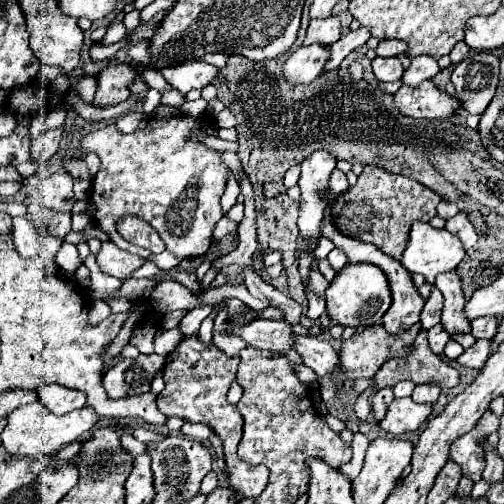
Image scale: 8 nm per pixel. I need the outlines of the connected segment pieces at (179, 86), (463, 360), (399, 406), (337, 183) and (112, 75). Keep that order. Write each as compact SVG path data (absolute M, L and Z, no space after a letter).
M184 62L180 66L170 66L162 70L168 84L172 84L178 92L186 94L190 90L202 90L212 84L218 74L218 68L206 62Z
M476 340L476 344L468 350L464 350L462 356L458 356L458 362L468 368L482 368L490 356L492 340Z
M394 398L388 406L386 416L378 422L382 430L398 436L404 432L414 432L430 414L432 406L416 404L412 398Z
M334 168L332 170L332 174L330 174L330 190L334 192L334 194L342 194L346 188L348 188L348 180L346 180L346 174L344 172L340 172L338 168Z
M110 64L98 76L98 88L94 96L96 108L108 108L118 102L124 102L130 96L130 84L140 76L138 64Z

